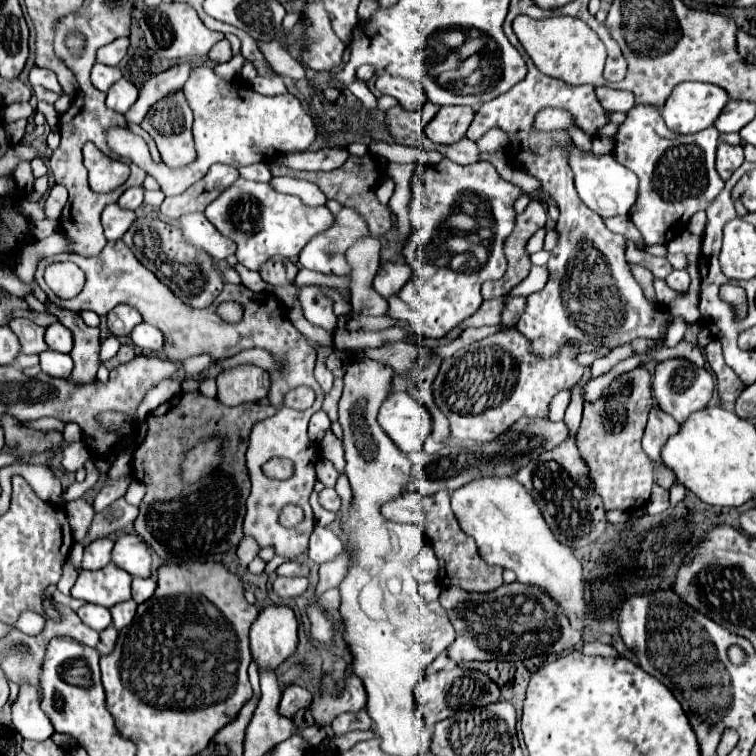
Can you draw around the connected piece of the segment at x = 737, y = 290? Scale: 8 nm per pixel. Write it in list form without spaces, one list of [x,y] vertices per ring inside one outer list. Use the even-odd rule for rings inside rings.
[[[726,283],[726,285],[720,287],[719,296],[722,301],[726,301],[726,303],[732,305],[739,318],[746,317],[748,302],[746,293],[742,287],[738,287],[734,283]]]

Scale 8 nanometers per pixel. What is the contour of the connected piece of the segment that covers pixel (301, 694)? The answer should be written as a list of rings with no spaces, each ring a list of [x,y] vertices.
[[[288,685],[288,687],[284,689],[282,701],[280,701],[280,713],[282,713],[284,717],[294,717],[296,711],[310,707],[310,703],[312,703],[310,691],[306,691],[306,689],[300,687],[300,685]]]

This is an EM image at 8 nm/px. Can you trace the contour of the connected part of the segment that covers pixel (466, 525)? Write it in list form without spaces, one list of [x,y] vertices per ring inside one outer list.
[[[482,477],[452,493],[452,511],[462,531],[476,539],[478,551],[490,565],[500,565],[516,573],[518,581],[542,589],[554,599],[566,617],[586,619],[590,607],[584,601],[586,579],[582,563],[568,545],[556,541],[554,533],[542,519],[538,505],[526,489],[510,477]]]

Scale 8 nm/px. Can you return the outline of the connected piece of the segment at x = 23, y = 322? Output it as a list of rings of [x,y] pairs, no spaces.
[[[16,317],[10,321],[10,329],[18,335],[22,343],[22,353],[42,353],[48,349],[44,341],[44,327],[32,323],[26,317]]]

